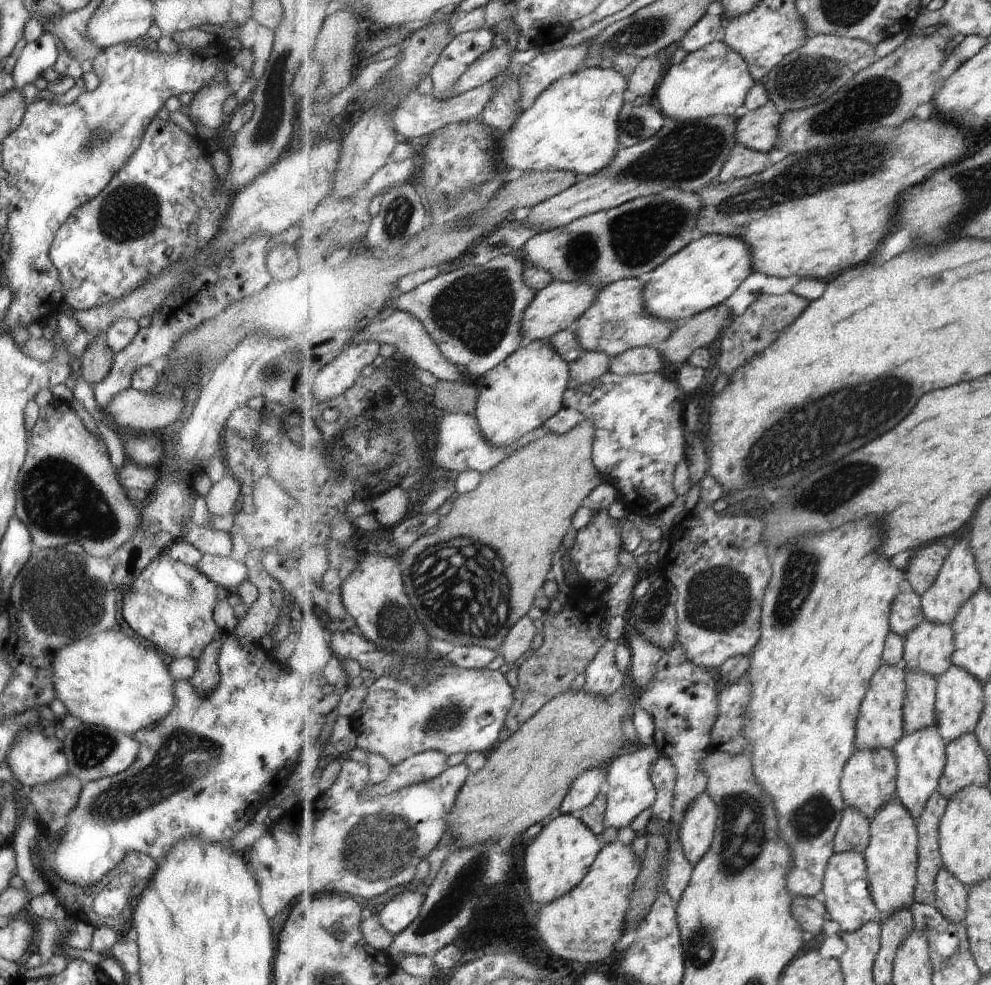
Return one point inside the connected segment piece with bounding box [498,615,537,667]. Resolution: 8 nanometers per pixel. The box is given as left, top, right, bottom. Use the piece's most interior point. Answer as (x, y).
(519, 640)

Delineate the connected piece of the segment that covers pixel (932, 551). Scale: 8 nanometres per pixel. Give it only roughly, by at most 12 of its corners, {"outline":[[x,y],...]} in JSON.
{"outline":[[948,541],[917,550],[906,568],[912,590],[935,584],[951,550]]}

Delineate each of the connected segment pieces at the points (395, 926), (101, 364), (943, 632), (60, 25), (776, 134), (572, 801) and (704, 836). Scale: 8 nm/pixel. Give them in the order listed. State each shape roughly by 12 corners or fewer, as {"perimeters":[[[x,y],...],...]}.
{"perimeters":[[[405,891],[382,908],[380,921],[398,935],[415,922],[425,892]],[[104,333],[92,336],[79,356],[91,387],[110,369],[113,352]],[[925,619],[910,632],[904,670],[943,677],[952,668],[952,625]],[[87,6],[37,20],[80,63],[101,50],[86,37]],[[771,102],[738,121],[739,144],[764,153],[786,119]],[[607,767],[579,777],[564,798],[561,815],[573,815],[595,802]],[[693,799],[678,832],[694,866],[713,844],[717,803]]]}

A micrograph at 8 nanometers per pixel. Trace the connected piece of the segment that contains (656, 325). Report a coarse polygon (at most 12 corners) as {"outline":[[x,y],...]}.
{"outline":[[646,278],[605,286],[551,338],[568,363],[662,347],[678,323],[650,313]]}

